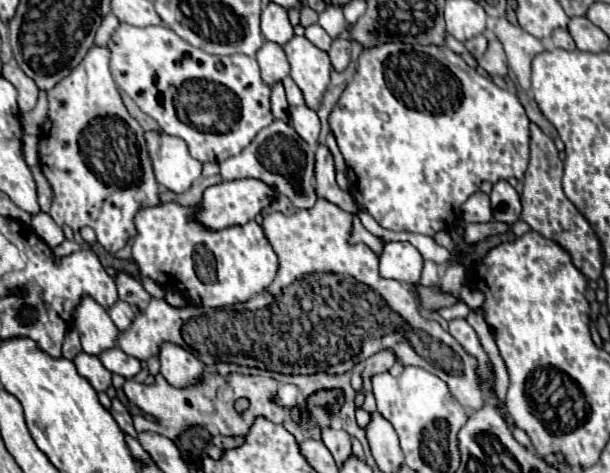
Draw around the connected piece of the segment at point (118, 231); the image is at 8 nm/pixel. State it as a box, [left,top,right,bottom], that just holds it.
[38,46,160,254]

